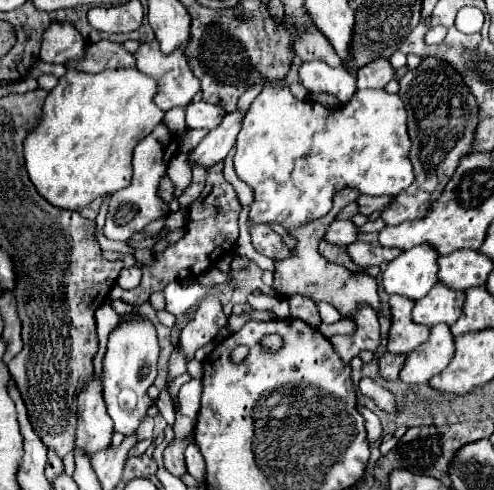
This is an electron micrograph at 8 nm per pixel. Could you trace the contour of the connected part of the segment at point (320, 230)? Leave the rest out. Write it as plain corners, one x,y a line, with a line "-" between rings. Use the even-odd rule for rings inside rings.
344,188
344,190
340,190
332,198
332,208
330,208
330,212
326,216
288,230
288,234
296,240
298,256
294,256
290,260
284,260
282,264
276,264
276,274
274,274
272,288
280,296
288,298
288,296
294,296
294,294
304,294
304,296
308,296
308,298
312,298
316,302
318,300
326,300
326,302
330,302
346,318
350,318
354,314
354,308
360,302
366,302
372,308
380,306
380,302
378,302
378,286
376,286
376,280
372,276
368,276
368,274
356,274
356,272
350,272
346,268
338,268
334,264
326,264
326,260
322,260
322,256
318,254
320,236
324,236
326,226
330,226
330,222
344,208
344,204
354,202
356,196
358,196
358,192
354,188

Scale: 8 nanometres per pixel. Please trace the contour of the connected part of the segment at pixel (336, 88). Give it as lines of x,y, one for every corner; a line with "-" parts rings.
302,62
298,76
308,92
328,92
344,104
356,92
356,80
342,66
332,68
326,62

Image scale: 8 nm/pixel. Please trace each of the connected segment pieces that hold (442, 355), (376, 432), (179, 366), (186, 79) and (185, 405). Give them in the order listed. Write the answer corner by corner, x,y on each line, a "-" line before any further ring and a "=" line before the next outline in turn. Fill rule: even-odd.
438,324
438,328
430,328
430,338
406,356
400,380
406,384
424,384
448,366
450,356
454,356
454,338
446,324
=
356,404
356,410
366,418
366,430
368,430
368,442
374,442
376,438
380,438
382,434
382,426
380,426
380,420
374,412
370,412
366,406
360,406
=
176,344
174,350
172,350
172,358
170,358
170,378
168,378
168,382
170,382
172,378
184,374
184,372
186,372
186,362
182,360
182,354
178,352
178,344
=
156,40
144,42
144,44
140,44
140,48
134,52
134,60
136,60
136,68
138,68
140,72
148,72
150,76
154,76
154,80
158,80
156,104
164,111
168,111
176,106
187,106
197,92
201,90
200,80
192,74
190,66
188,66
188,60
186,60
186,56
184,56
184,46
176,48
176,50
170,52
170,54
162,54
=
191,379
179,391
180,414
196,419
200,410
200,398
202,398
202,380

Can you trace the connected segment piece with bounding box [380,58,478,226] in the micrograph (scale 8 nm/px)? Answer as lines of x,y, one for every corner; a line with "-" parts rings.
426,58
422,64
406,72
400,80
400,92
406,110
408,110
408,134
412,140
410,162
414,166
414,184
402,190
392,204
382,210
380,218
386,226
396,226
406,220
424,218
434,200
442,194
442,188
452,178
460,160
468,154
470,144
474,142
474,128
478,124
478,104
470,96
466,84
454,68
442,64
438,58

